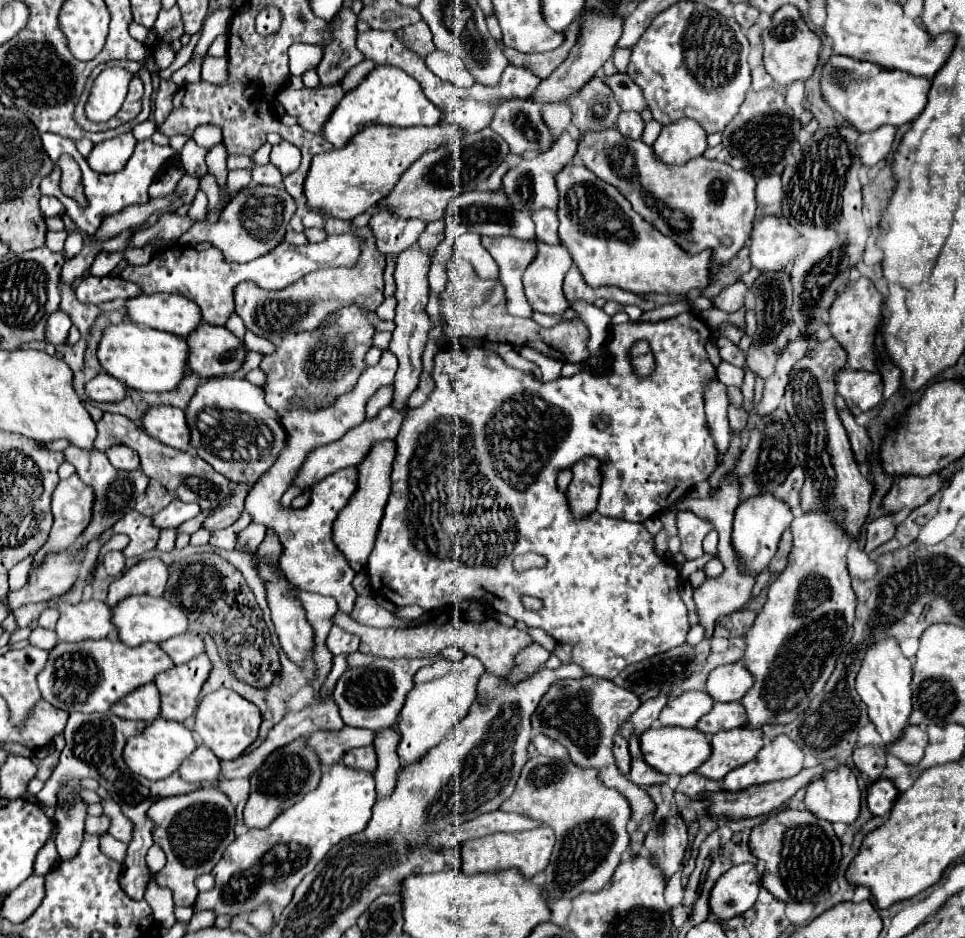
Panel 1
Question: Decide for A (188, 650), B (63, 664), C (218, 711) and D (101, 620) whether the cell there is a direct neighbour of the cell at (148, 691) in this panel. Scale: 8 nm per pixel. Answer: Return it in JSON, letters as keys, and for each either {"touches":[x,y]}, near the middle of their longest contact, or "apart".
{"A":"apart","B":{"touches":[128,693]},"C":"apart","D":"apart"}

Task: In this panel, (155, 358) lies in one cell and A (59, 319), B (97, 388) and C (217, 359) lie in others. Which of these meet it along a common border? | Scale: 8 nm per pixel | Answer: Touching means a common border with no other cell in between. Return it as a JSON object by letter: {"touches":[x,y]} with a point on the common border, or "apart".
{"A":"apart","B":{"touches":[116,378]},"C":{"touches":[187,353]}}

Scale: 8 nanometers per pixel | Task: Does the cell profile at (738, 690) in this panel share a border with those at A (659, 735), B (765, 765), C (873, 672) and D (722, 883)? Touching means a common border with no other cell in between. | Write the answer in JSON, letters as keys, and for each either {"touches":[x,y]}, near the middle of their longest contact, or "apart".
{"A":"apart","B":"apart","C":"apart","D":"apart"}

